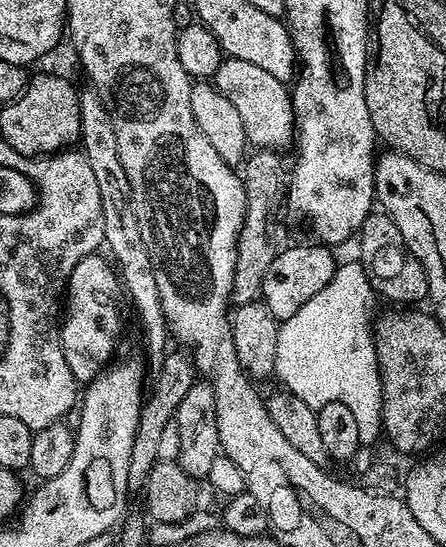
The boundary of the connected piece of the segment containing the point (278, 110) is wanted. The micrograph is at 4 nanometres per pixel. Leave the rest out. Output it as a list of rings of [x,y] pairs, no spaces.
[[[230,58],[224,59],[222,66],[213,77],[213,83],[237,111],[241,114],[241,122],[245,122],[245,134],[248,141],[256,149],[283,150],[292,143],[295,135],[295,115],[291,105],[291,94],[288,85],[282,80],[273,78],[261,66],[253,66],[253,62],[241,62]]]

